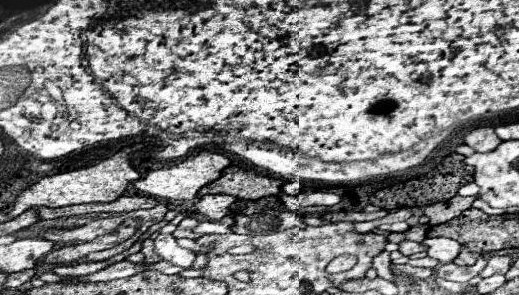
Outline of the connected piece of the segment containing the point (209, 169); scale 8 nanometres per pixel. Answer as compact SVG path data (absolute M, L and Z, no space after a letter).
M201 150L197 156L191 156L187 160L181 160L173 166L167 168L159 168L149 172L145 178L135 182L135 188L147 196L155 196L155 198L167 198L167 200L191 200L197 196L199 188L203 188L205 184L217 180L221 176L221 172L229 166L229 158L225 154L219 152L209 152L209 150Z

